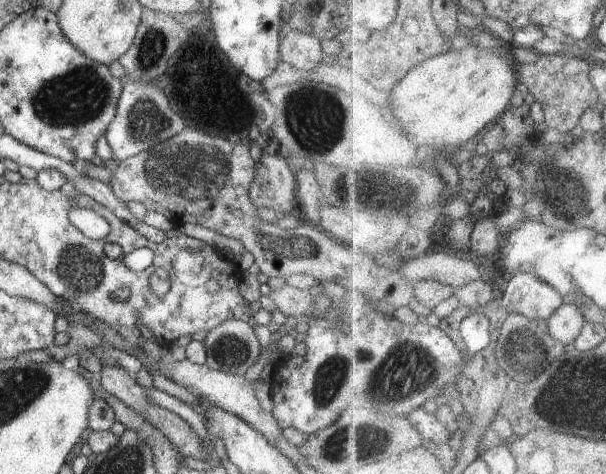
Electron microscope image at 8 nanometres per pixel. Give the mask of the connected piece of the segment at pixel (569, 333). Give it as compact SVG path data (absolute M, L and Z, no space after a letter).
M571 303L560 307L557 313L549 319L549 323L555 339L566 345L575 345L583 333L587 321L581 308L577 304Z

